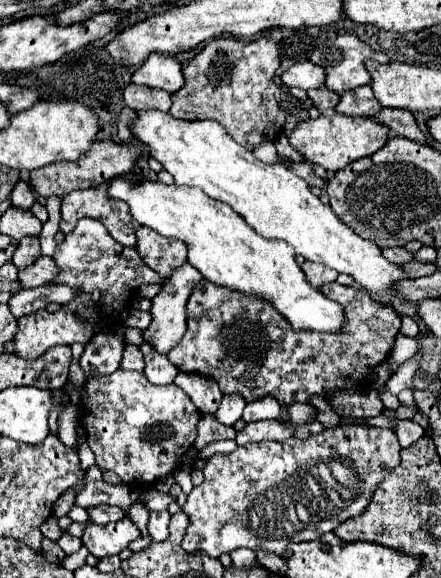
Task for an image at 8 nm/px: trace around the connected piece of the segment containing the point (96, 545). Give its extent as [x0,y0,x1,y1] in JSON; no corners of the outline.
[81,517,141,559]

